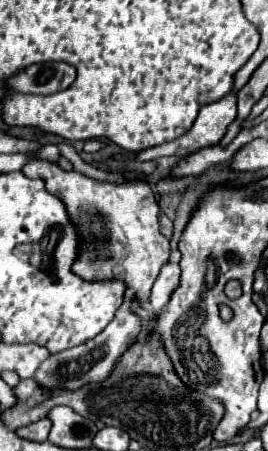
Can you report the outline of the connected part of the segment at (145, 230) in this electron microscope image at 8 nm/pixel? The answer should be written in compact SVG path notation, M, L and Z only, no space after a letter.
M31 160L23 166L23 174L27 178L41 178L45 182L45 188L49 194L57 196L69 214L69 220L77 224L77 236L79 236L79 252L71 266L71 270L83 278L83 280L121 280L125 282L125 288L129 288L135 296L135 302L139 306L145 306L149 302L151 286L157 280L161 268L169 262L171 246L169 240L161 234L159 226L159 206L153 198L151 186L145 182L129 182L129 184L99 184L81 172L67 172L61 170L55 162L45 160Z

